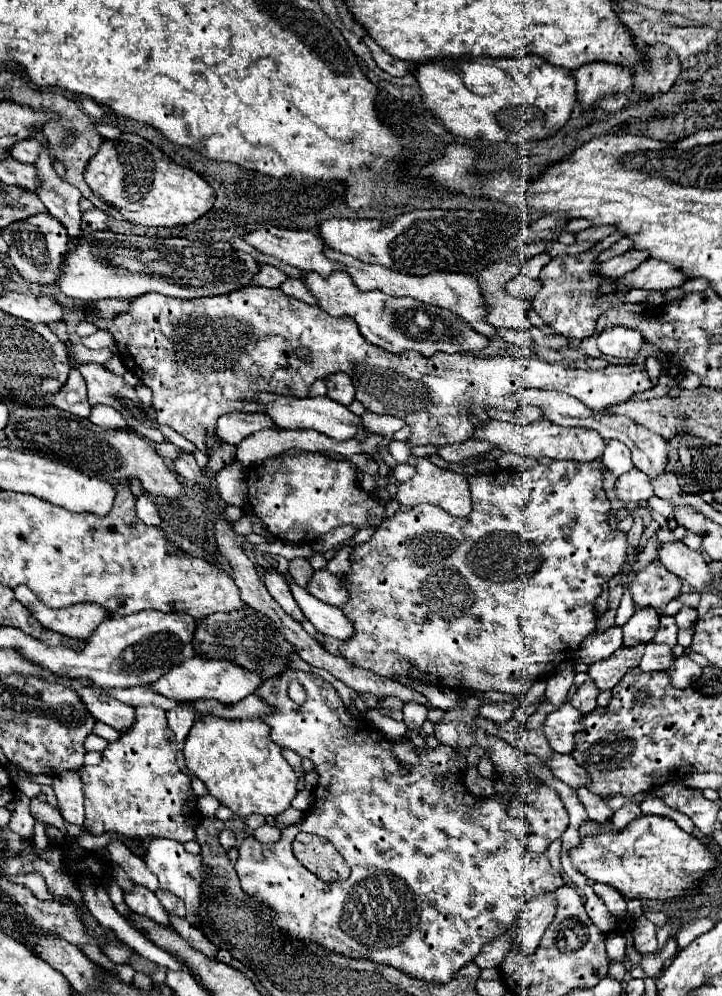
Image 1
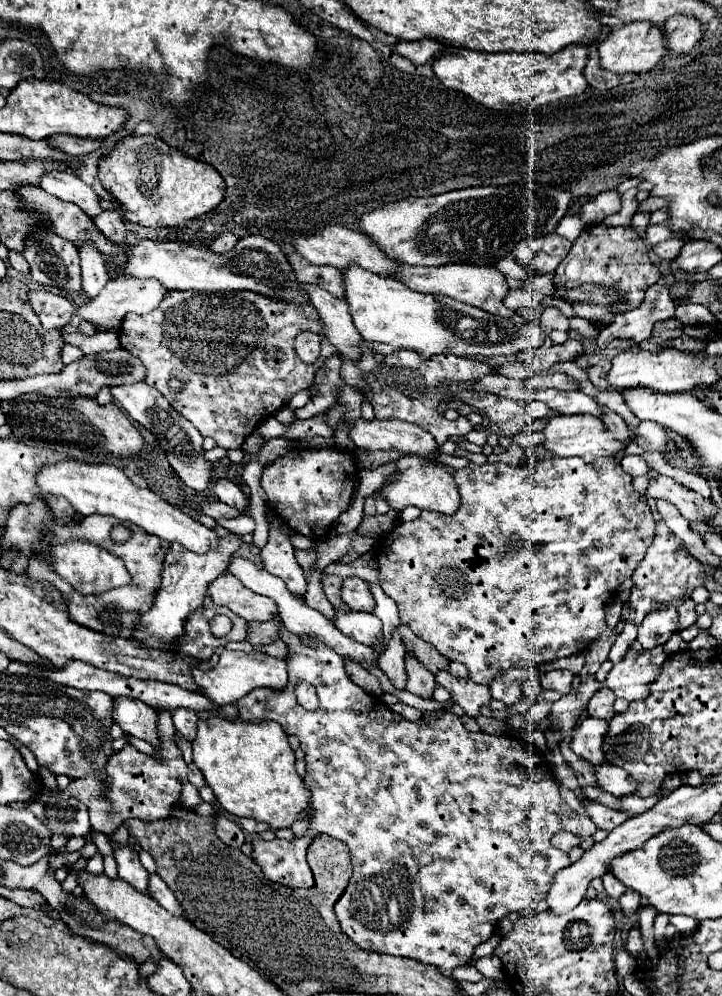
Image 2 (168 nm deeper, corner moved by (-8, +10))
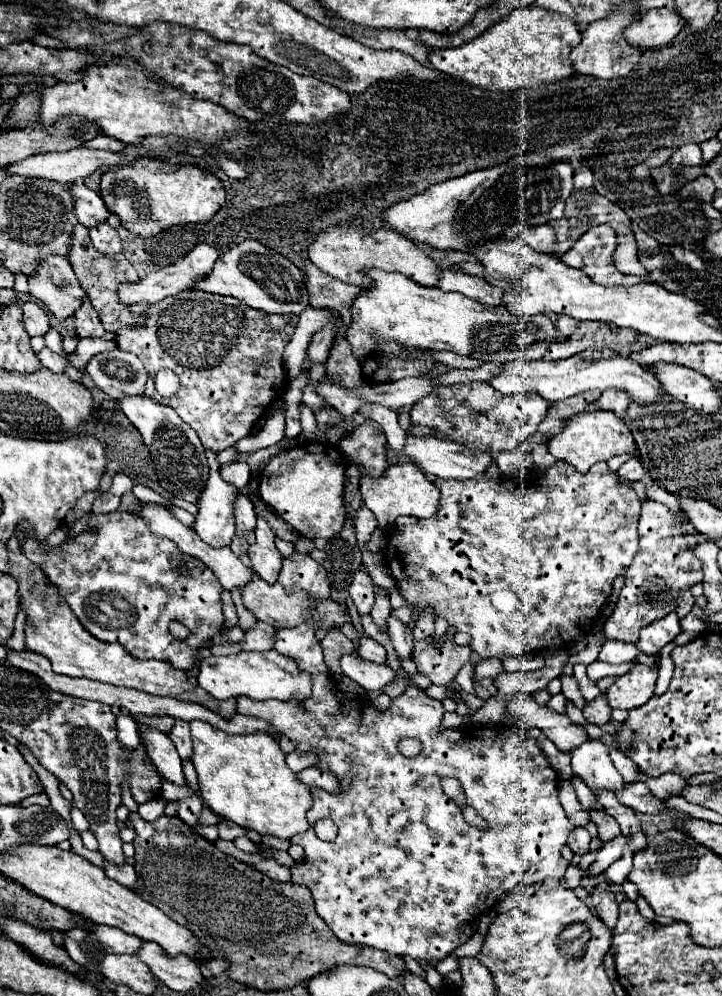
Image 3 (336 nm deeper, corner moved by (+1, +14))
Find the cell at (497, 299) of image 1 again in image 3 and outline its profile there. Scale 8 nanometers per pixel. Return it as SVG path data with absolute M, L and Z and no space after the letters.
M557 315L555 317L555 325L557 325L557 329L561 331L563 337L569 337L569 333L575 331L577 321L573 321L573 317L561 317L561 315Z

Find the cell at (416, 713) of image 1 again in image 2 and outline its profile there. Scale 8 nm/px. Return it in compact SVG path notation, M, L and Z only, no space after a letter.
M406 653L406 673L408 673L408 683L406 683L406 691L430 699L432 691L436 687L434 675L414 657L414 653Z

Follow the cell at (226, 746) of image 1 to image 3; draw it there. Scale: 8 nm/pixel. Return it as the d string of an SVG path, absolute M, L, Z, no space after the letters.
M191 721L189 725L191 725L191 739L193 739L193 757L191 757L191 761L193 761L195 771L197 771L197 777L199 777L199 793L201 793L201 799L205 801L205 805L207 805L215 815L219 815L219 817L223 817L223 819L229 819L229 821L233 821L233 823L237 823L237 825L241 825L241 827L253 829L253 831L257 831L257 833L269 833L269 835L283 837L283 839L291 839L293 835L305 833L305 829L309 829L309 823L307 823L307 817L305 817L305 813L307 813L307 809L309 809L309 805L311 805L309 787L307 787L305 783L301 783L301 781L297 779L297 775L287 767L287 763L285 763L285 753L281 751L279 743L273 741L273 737L269 737L267 733L229 735L229 733L225 733L225 731L221 731L221 729L215 729L213 725L209 725L209 723L205 723L205 721Z

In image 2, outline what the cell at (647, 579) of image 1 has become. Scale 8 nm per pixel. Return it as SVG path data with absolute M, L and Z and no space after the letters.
M658 523L654 541L646 551L646 557L634 569L634 575L632 575L634 587L626 605L626 613L622 613L622 621L626 623L630 621L638 627L650 611L668 607L672 601L682 601L690 597L690 593L702 585L704 577L706 575L702 571L702 565L690 553L686 553L686 547L682 545L682 541L668 529L666 523Z

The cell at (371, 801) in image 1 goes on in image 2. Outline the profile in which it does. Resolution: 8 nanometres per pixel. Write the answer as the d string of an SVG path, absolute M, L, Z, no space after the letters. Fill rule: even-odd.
M286 627L278 629L278 637L286 643L288 647L288 685L282 693L274 693L272 689L254 689L250 691L246 697L242 697L236 705L240 711L240 719L242 721L276 721L282 725L282 729L288 735L296 735L300 739L300 749L306 753L306 775L304 775L304 783L310 789L312 795L312 807L314 807L314 815L310 819L310 827L308 833L300 839L284 841L284 839L274 839L274 841L264 841L258 839L252 843L254 853L252 859L262 867L264 875L272 881L278 881L282 885L290 885L290 887L312 887L314 879L312 879L312 871L306 863L306 851L312 845L312 839L326 833L342 843L348 845L350 849L350 859L352 859L352 877L348 881L346 891L340 895L340 899L334 905L334 913L340 921L340 927L344 931L344 935L356 943L360 949L366 951L376 951L376 953L386 953L386 955L398 955L398 957L408 957L426 965L434 965L440 969L440 973L444 977L452 977L454 967L458 965L466 965L472 961L474 949L484 943L486 939L492 937L496 923L512 913L512 911L534 911L536 905L546 899L550 885L554 881L554 875L570 865L570 859L564 851L552 847L550 839L562 829L560 827L560 819L570 813L572 809L568 807L568 803L562 799L556 777L552 775L552 769L548 765L548 761L538 755L536 751L528 749L528 745L524 745L522 741L518 741L516 737L506 737L506 735L490 735L490 733L470 733L466 731L466 727L462 725L460 717L454 713L442 713L440 717L436 717L436 721L432 725L428 725L424 721L424 715L416 721L408 721L404 717L400 717L398 713L392 713L382 701L378 701L378 697L366 693L364 689L360 689L358 685L354 685L346 671L344 671L344 659L338 657L332 649L326 649L326 645L322 645L322 641L318 641L316 637L310 637L312 643L302 641L300 635L290 633ZM298 683L312 683L318 699L320 699L320 709L318 711L306 711L302 705L298 705L296 701L296 693L294 693L294 685Z

